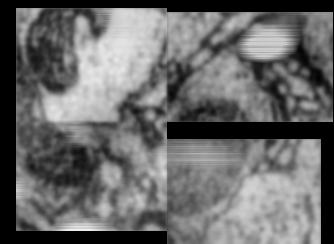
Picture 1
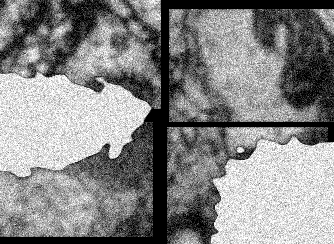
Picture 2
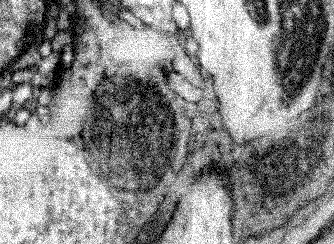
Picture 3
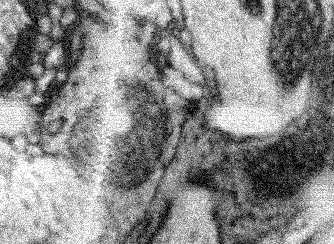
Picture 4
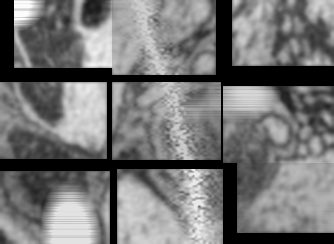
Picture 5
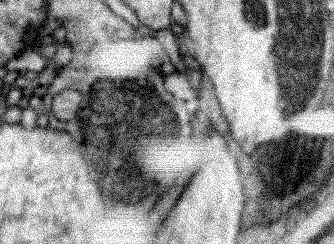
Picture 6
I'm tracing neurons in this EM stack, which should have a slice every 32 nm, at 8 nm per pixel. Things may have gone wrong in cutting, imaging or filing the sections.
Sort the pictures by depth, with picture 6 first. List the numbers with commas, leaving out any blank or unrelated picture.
6, 5, 3, 4, 2, 1

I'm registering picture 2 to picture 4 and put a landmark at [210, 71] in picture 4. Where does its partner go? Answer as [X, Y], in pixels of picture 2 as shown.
[217, 101]

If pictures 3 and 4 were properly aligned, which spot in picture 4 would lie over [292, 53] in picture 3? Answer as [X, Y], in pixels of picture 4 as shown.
[286, 51]

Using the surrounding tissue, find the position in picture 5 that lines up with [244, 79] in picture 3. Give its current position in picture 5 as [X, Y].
[91, 88]

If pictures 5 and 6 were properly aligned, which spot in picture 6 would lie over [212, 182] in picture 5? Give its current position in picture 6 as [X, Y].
[137, 150]

